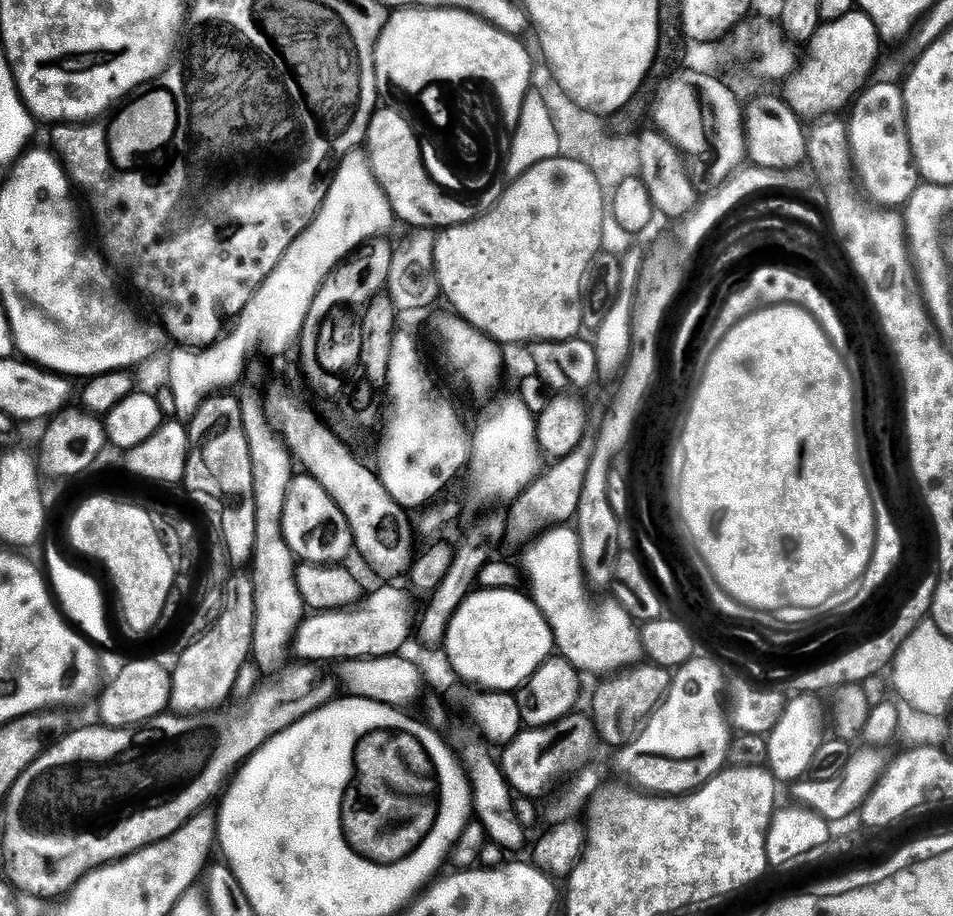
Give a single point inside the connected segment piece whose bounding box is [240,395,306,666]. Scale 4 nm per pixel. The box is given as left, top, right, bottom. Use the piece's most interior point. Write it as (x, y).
(280, 610)

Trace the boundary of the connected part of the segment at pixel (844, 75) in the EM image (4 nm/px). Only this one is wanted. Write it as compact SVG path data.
M857 10L850 14L846 14L846 18L838 18L837 20L830 20L821 23L818 31L813 34L811 40L807 41L806 48L808 48L808 58L805 62L803 59L802 65L796 70L796 72L789 76L787 80L783 81L782 88L784 88L784 92L782 91L782 99L785 100L786 103L796 111L796 115L801 118L819 118L827 114L839 113L841 111L839 108L845 107L844 109L847 109L849 105L855 101L856 97L864 91L866 85L869 83L870 77L873 75L875 67L882 55L882 49L880 49L880 47L882 47L882 41L878 34L878 30L874 26L874 22L865 12Z

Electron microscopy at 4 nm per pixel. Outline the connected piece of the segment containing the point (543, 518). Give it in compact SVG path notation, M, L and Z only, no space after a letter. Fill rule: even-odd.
M590 422L584 431L582 442L562 460L551 463L536 477L534 483L509 505L508 525L509 541L518 544L531 541L540 532L551 527L557 527L569 523L575 519L578 501L581 498L582 487L585 486L586 473L597 452L599 440L599 425Z

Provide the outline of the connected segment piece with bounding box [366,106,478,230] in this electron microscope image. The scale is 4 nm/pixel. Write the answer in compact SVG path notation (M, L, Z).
M377 107L368 127L366 151L374 178L378 186L382 186L390 202L393 217L397 221L405 220L410 226L409 229L443 230L469 224L477 218L477 210L468 205L471 203L467 199L457 198L445 192L437 186L434 178L430 178L422 158L417 129L413 121L411 124L398 109Z

